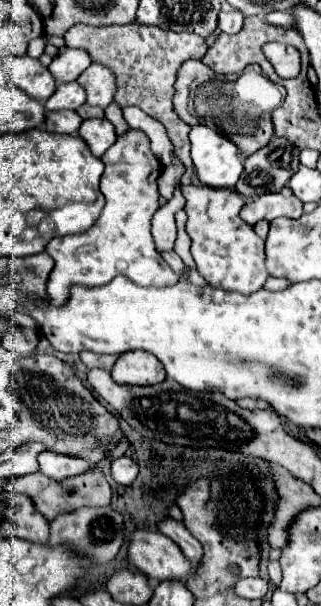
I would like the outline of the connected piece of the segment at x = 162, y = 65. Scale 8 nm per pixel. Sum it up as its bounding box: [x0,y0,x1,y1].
[65,24,207,184]

